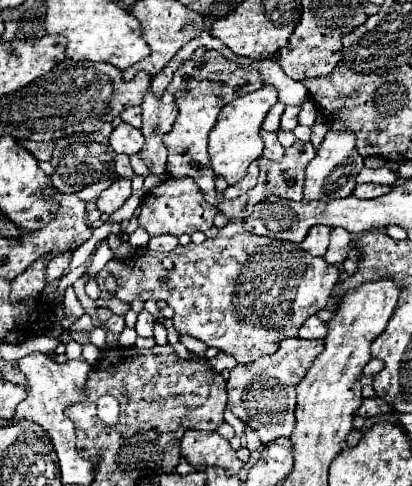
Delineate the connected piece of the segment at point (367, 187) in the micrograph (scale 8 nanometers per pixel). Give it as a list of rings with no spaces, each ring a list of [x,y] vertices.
[[[358,184],[356,188],[354,188],[354,196],[358,196],[358,198],[378,198],[378,196],[382,196],[382,194],[386,194],[386,192],[390,192],[394,186],[382,186],[382,184]]]

